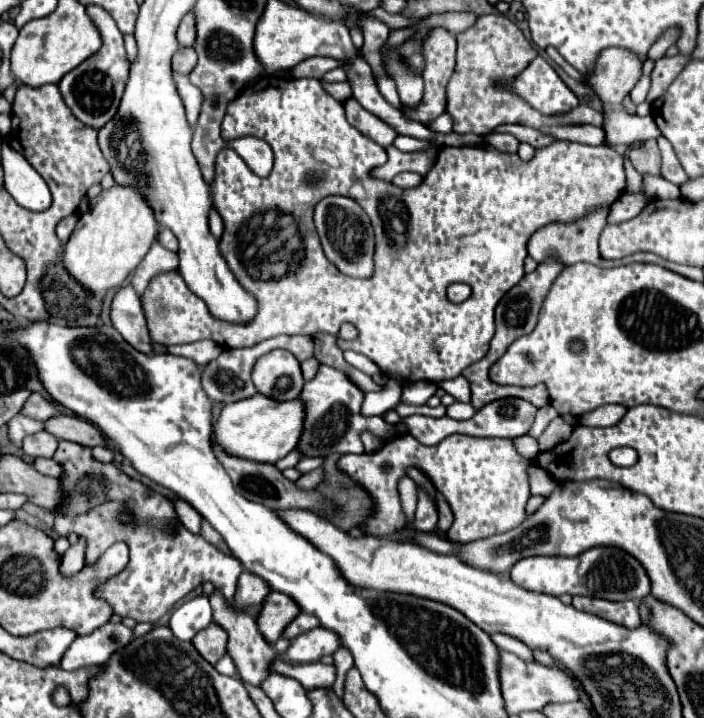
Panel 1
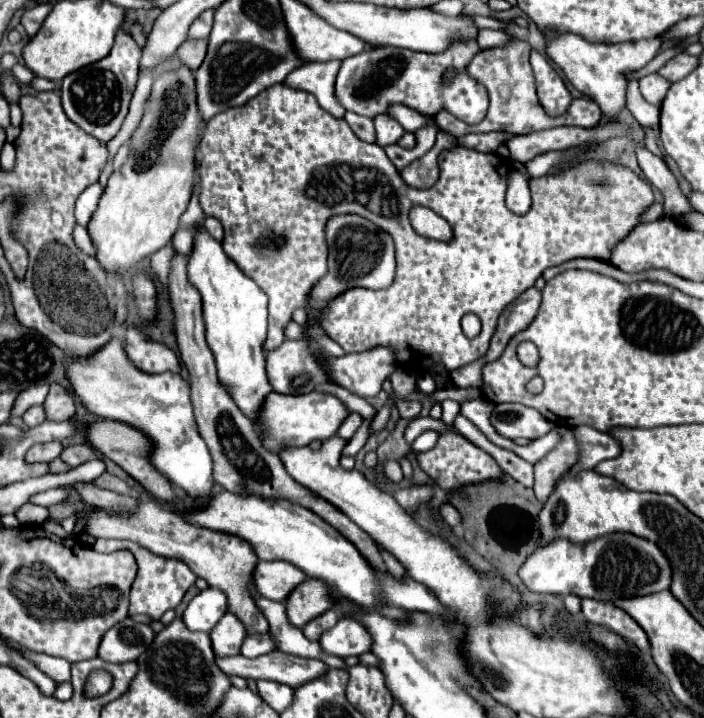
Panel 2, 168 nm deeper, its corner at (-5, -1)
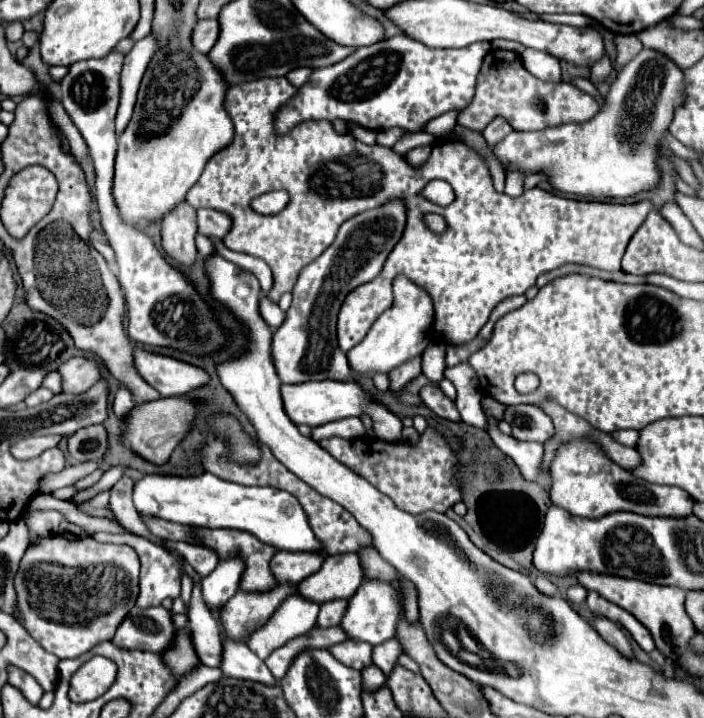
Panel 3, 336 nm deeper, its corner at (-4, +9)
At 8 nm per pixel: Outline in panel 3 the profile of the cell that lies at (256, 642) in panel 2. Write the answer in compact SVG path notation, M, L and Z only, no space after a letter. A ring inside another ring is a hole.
M291 594L279 604L279 610L275 610L271 618L247 638L247 646L255 656L265 660L275 648L291 638L307 634L315 626L317 614L319 604L303 600L299 594Z

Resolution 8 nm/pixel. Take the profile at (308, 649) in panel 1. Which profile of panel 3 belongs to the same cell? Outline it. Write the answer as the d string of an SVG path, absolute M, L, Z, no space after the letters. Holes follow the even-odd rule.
M363 582L349 600L349 606L339 626L351 640L369 642L373 646L391 640L395 636L395 628L399 620L399 594L401 594L401 586L397 582L395 586L387 582Z

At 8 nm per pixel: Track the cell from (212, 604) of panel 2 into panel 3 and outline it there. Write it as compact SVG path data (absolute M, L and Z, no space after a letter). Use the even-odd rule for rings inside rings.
M239 558L219 562L217 568L201 580L205 606L209 610L219 610L219 606L223 606L237 592L237 582L241 574L243 574L243 562Z

